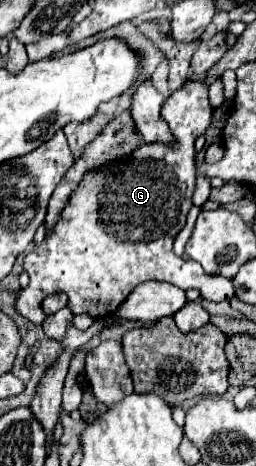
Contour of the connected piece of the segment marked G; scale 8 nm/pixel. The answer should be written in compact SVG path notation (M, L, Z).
M186 80L162 106L162 118L168 122L172 134L176 136L176 146L166 144L144 144L140 150L104 166L102 170L90 172L80 188L72 194L68 206L62 212L60 222L54 232L44 238L44 242L36 244L30 254L24 258L24 270L30 274L30 284L22 288L20 298L16 302L18 312L34 324L42 324L46 318L42 310L42 300L56 292L66 292L70 302L68 308L74 314L90 314L92 318L110 316L128 294L142 282L160 280L170 282L182 290L198 288L202 298L212 302L222 302L234 298L232 280L224 276L208 276L202 266L194 260L186 260L174 254L172 242L176 234L184 228L188 210L192 208L192 192L196 186L196 150L194 140L206 132L212 122L214 108L208 100L208 86L202 80Z

